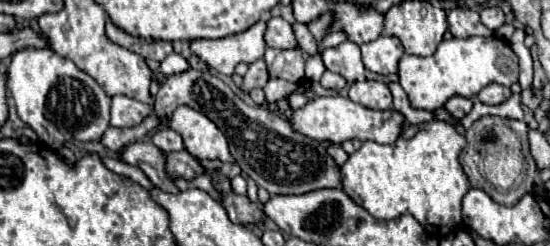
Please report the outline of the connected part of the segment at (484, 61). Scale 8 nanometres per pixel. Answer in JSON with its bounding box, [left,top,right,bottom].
[399,34,519,110]

